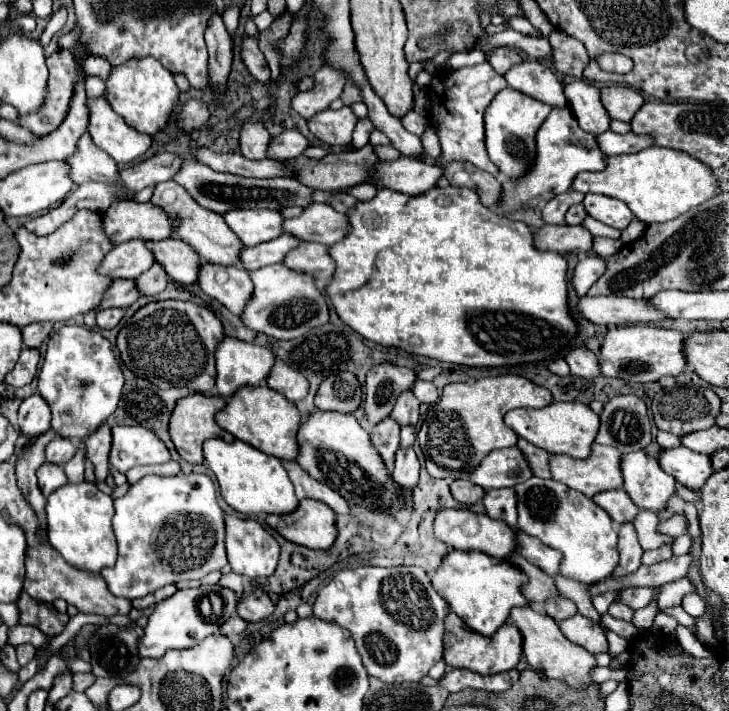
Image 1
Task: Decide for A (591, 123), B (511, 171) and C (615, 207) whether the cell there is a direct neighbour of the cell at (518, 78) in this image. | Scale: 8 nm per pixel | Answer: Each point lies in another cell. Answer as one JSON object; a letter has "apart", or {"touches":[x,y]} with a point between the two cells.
{"A":{"touches":[564,95]},"B":{"touches":[530,96]},"C":"apart"}

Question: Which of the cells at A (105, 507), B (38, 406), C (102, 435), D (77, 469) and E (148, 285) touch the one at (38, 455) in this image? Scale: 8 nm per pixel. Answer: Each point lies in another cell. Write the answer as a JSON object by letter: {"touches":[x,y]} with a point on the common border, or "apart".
{"A":{"touches":[45,518]},"B":{"touches":[35,435]},"C":"apart","D":"apart","E":"apart"}

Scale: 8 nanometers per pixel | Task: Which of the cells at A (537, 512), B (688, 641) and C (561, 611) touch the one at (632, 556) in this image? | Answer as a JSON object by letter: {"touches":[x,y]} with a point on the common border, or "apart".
{"A":{"touches":[617,551]},"B":"apart","C":"apart"}

